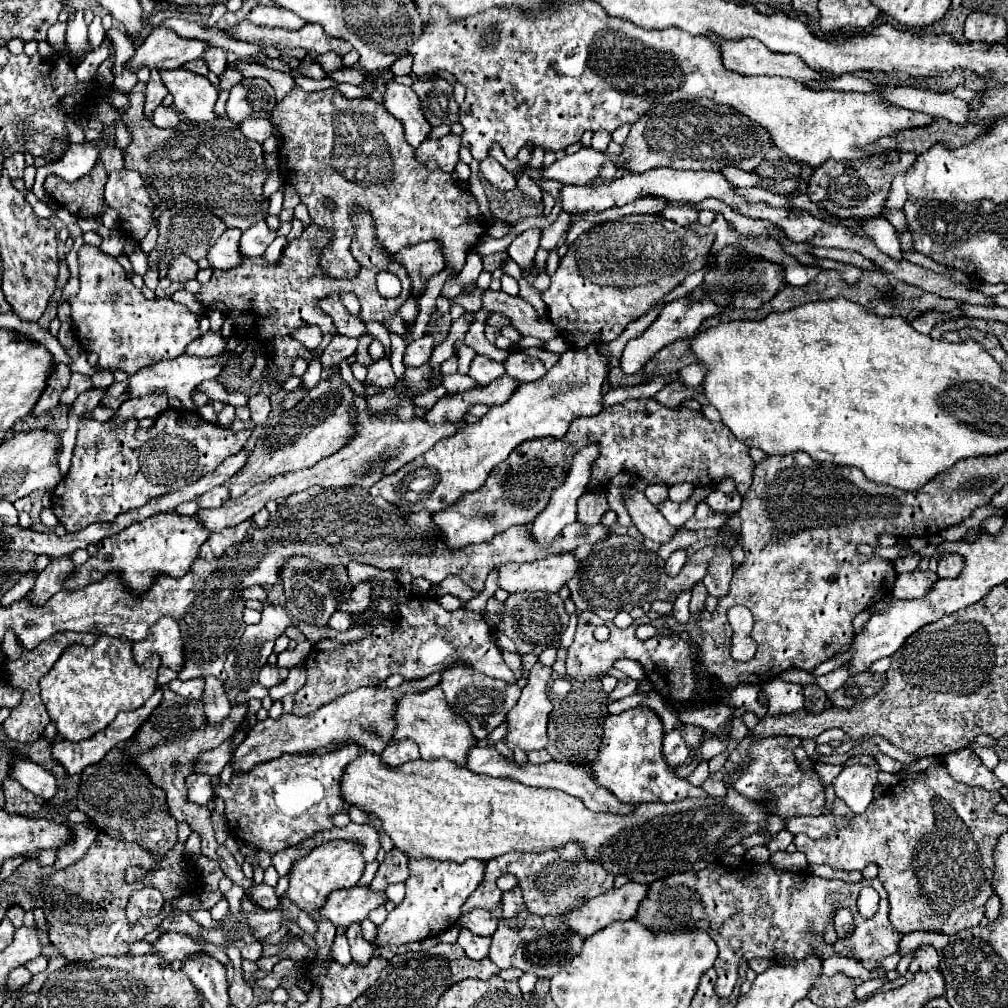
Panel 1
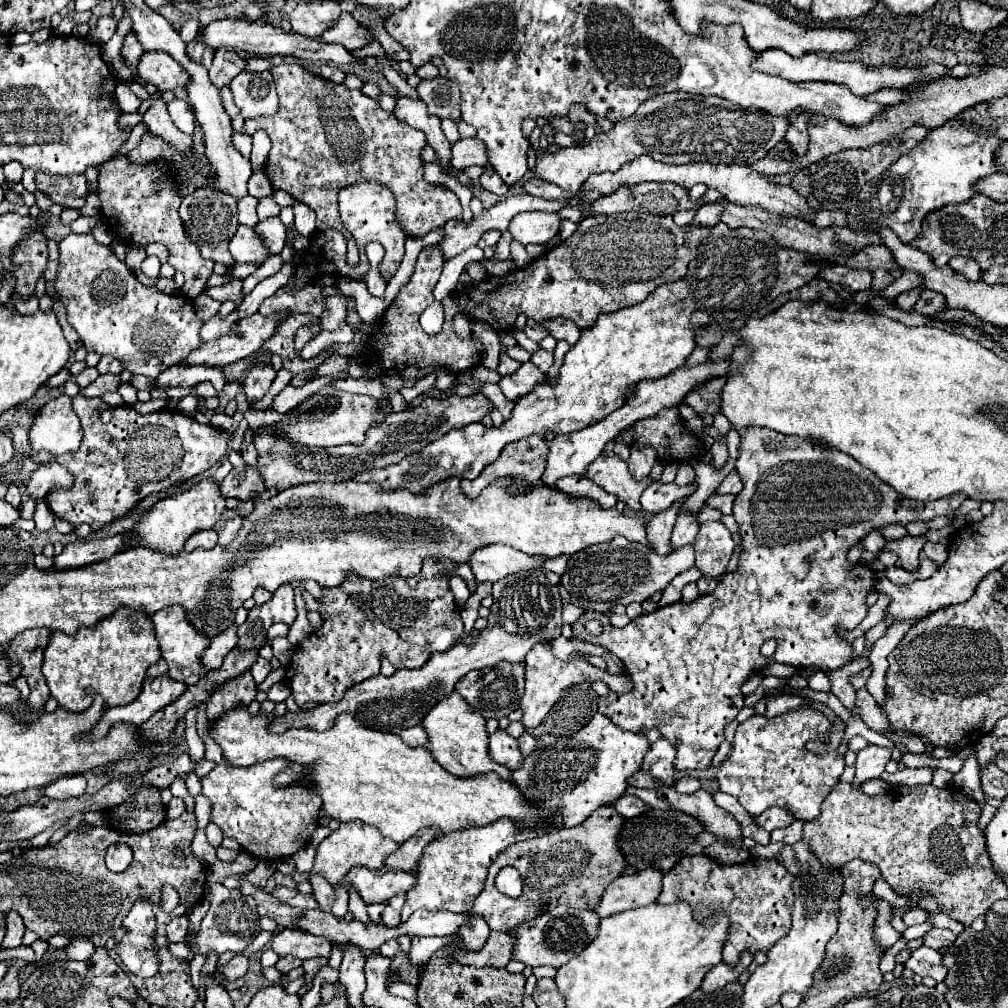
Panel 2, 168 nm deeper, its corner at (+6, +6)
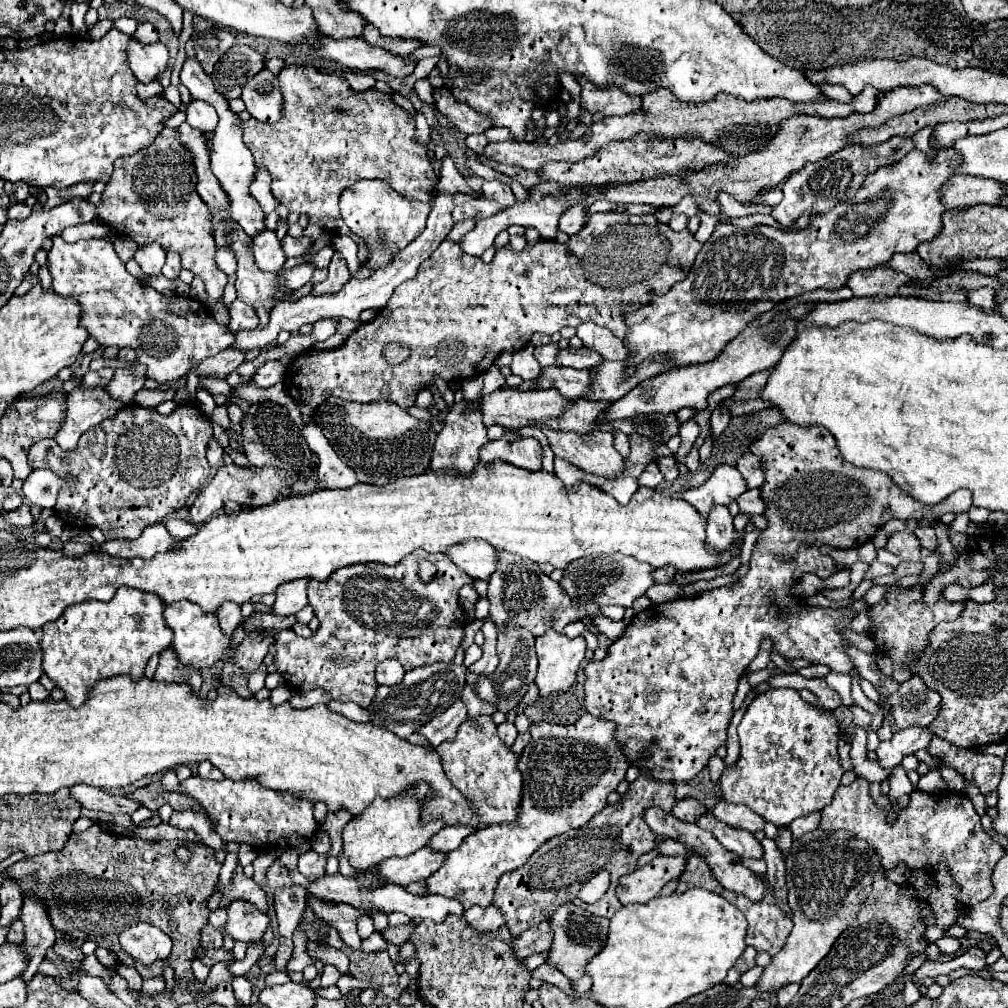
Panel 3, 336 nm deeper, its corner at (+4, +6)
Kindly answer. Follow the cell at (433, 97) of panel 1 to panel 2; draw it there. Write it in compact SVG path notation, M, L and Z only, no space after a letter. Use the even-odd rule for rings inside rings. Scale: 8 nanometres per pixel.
M441 76L423 78L417 86L417 94L429 106L431 114L439 118L451 118L451 120L457 120L461 116L459 110L461 92L457 82Z

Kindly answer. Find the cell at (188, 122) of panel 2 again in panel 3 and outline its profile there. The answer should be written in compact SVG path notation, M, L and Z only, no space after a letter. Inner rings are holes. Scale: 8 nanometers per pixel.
M193 100L189 106L187 106L187 122L193 126L193 128L199 128L201 132L213 132L219 118L217 118L217 112L213 106L209 106L207 102L201 102L201 100Z

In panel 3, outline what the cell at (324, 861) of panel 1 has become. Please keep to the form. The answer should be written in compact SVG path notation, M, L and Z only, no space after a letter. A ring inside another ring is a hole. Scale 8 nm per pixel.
M415 782L415 786L393 798L375 800L359 818L351 820L343 830L343 854L349 858L351 866L355 870L367 870L387 858L407 856L427 846L429 838L437 834L441 828L445 828L441 820L435 822L431 820L427 824L421 822L421 806L427 796L429 796L429 784Z

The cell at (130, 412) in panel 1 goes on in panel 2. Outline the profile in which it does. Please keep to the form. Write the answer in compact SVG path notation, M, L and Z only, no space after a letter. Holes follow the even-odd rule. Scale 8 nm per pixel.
M171 366L165 372L161 372L155 380L155 390L167 390L173 386L189 388L199 382L211 382L217 392L225 386L225 376L221 368L209 368L209 366Z

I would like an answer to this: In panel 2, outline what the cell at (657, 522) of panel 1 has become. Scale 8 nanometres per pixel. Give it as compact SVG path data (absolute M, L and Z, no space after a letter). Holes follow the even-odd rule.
M613 454L607 458L599 456L587 468L587 478L591 478L595 484L599 484L605 492L615 494L635 514L643 514L643 508L639 504L639 496L653 482L651 476L647 476L643 480L635 480L629 474L627 464L619 456Z

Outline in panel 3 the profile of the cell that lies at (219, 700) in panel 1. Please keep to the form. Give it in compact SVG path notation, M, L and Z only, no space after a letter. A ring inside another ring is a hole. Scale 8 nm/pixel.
M223 602L221 604L221 610L217 610L217 616L219 616L219 622L221 622L221 628L225 630L227 636L231 636L237 628L237 624L241 622L241 610L237 604L233 602Z

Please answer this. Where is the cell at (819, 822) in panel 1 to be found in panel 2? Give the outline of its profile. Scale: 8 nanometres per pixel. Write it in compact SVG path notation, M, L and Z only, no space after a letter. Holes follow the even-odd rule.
M773 806L771 810L765 810L763 814L755 816L755 822L763 828L763 826L775 826L775 828L785 828L795 820L795 816L789 810L783 810L779 806Z

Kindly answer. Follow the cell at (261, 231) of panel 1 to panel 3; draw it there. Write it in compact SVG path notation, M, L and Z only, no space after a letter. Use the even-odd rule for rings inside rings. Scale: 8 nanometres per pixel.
M285 236L285 240L283 240L283 250L285 250L287 256L303 256L303 254L307 254L307 252L311 250L313 244L315 244L315 242L313 242L311 238L307 238L307 236L301 236L301 238Z

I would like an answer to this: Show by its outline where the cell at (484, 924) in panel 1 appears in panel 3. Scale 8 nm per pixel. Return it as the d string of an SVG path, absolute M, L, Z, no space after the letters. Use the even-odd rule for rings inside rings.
M407 924L407 926L397 926L397 928L389 926L389 928L387 928L385 932L381 932L381 934L383 934L391 944L401 946L403 942L407 942L407 940L409 940L411 932L413 932L413 924Z

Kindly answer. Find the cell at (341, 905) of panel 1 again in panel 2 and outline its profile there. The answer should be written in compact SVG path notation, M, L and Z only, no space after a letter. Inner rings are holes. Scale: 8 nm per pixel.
M351 868L343 880L343 888L349 892L351 888L357 890L357 894L363 898L363 902L375 904L375 902L387 902L389 898L397 894L405 894L415 884L413 872L401 872L401 870L367 870L367 868Z

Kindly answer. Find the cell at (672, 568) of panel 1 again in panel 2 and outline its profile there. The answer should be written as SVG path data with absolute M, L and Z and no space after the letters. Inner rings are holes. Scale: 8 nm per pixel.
M679 516L671 534L671 550L681 548L685 544L693 544L697 530L699 530L699 524L695 516Z

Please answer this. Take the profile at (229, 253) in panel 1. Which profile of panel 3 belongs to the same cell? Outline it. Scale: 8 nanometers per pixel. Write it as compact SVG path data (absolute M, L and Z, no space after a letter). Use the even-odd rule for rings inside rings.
M265 230L265 234L259 234L257 238L253 238L253 252L255 252L255 262L259 270L271 272L271 274L279 274L283 270L287 256L275 232Z

